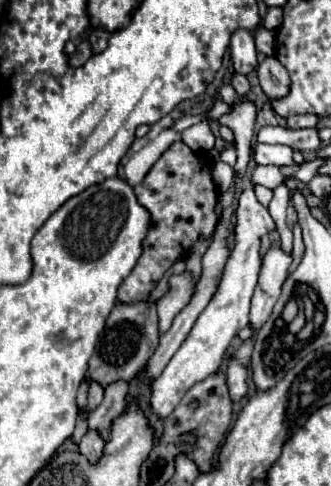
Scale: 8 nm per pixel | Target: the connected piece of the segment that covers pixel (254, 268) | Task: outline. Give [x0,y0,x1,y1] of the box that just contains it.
[151,188,277,418]

